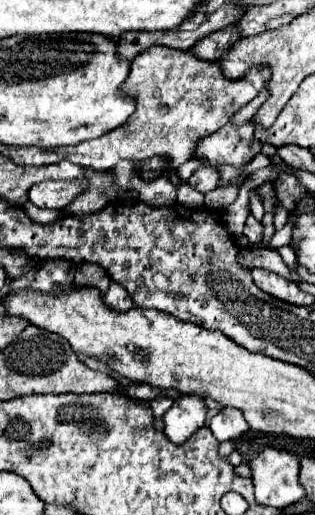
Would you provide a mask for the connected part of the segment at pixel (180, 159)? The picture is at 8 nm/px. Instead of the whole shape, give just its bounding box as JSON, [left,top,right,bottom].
[56,45,272,171]

